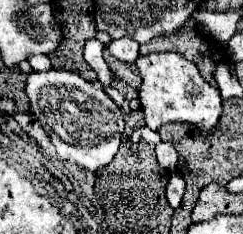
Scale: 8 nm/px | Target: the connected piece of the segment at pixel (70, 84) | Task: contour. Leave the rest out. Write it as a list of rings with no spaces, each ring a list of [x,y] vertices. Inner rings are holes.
[[[50,68],[46,72],[32,70],[26,80],[26,94],[30,98],[30,112],[52,138],[60,158],[92,172],[112,162],[122,142],[124,116],[98,84],[64,68]]]

